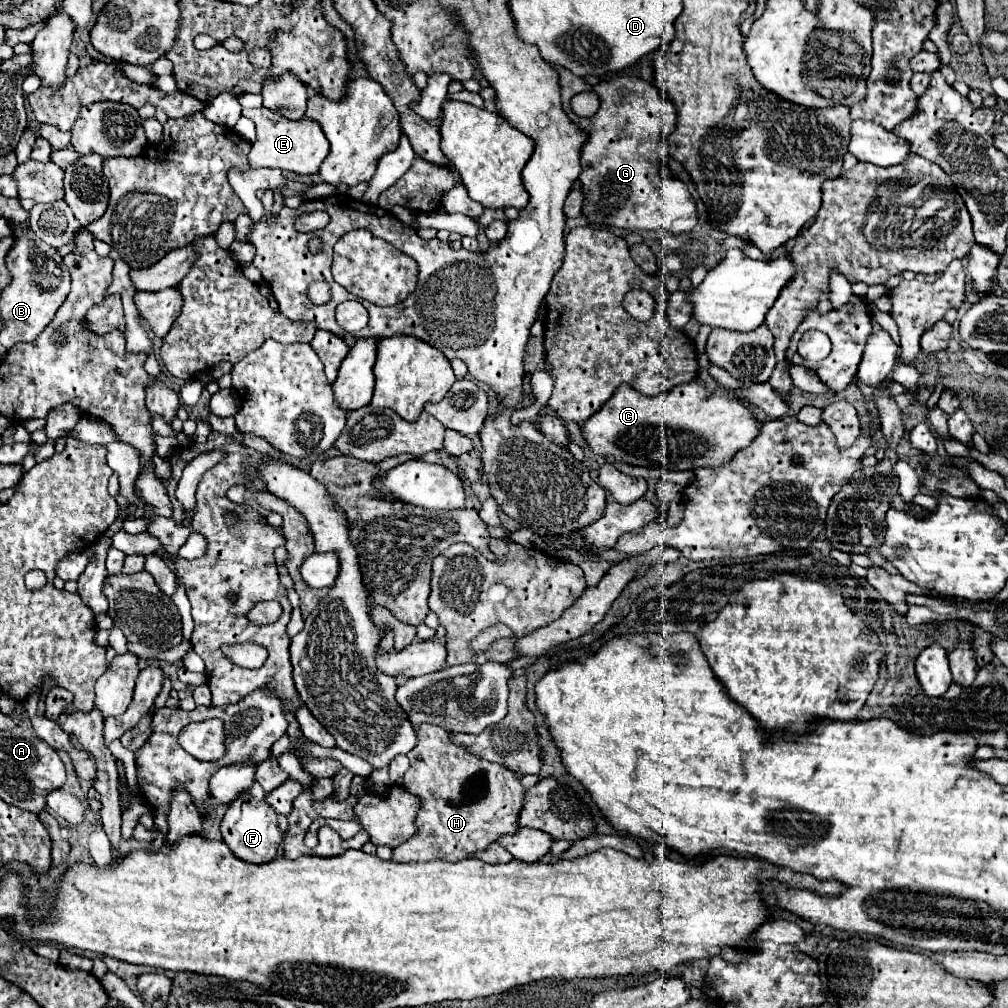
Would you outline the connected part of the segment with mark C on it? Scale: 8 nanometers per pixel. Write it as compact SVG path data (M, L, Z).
M694 380L658 396L644 396L632 386L622 384L612 394L612 398L592 418L588 418L584 426L580 426L580 430L594 454L604 454L606 458L610 456L632 466L660 470L694 470L696 466L716 466L720 462L728 462L728 458L732 458L736 450L742 450L742 446L748 446L748 442L756 438L756 434L760 432L760 424L734 394L708 394L704 386Z

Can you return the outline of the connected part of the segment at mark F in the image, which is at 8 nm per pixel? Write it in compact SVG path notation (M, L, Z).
M250 792L238 794L238 798L234 798L228 804L228 810L220 822L220 832L222 832L222 838L228 844L228 848L238 858L252 862L252 864L264 864L264 862L270 862L272 858L276 858L276 848L282 840L282 834L276 824L276 812L272 810L272 806L266 800L256 800Z

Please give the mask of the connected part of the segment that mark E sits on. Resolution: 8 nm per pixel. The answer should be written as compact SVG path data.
M266 106L256 110L244 110L244 116L248 116L256 124L258 138L252 144L252 150L248 154L250 166L260 168L280 168L284 172L296 172L296 174L314 174L318 172L320 164L328 156L330 142L326 140L322 128L318 122L310 118L302 120L286 120L282 110L270 110Z

